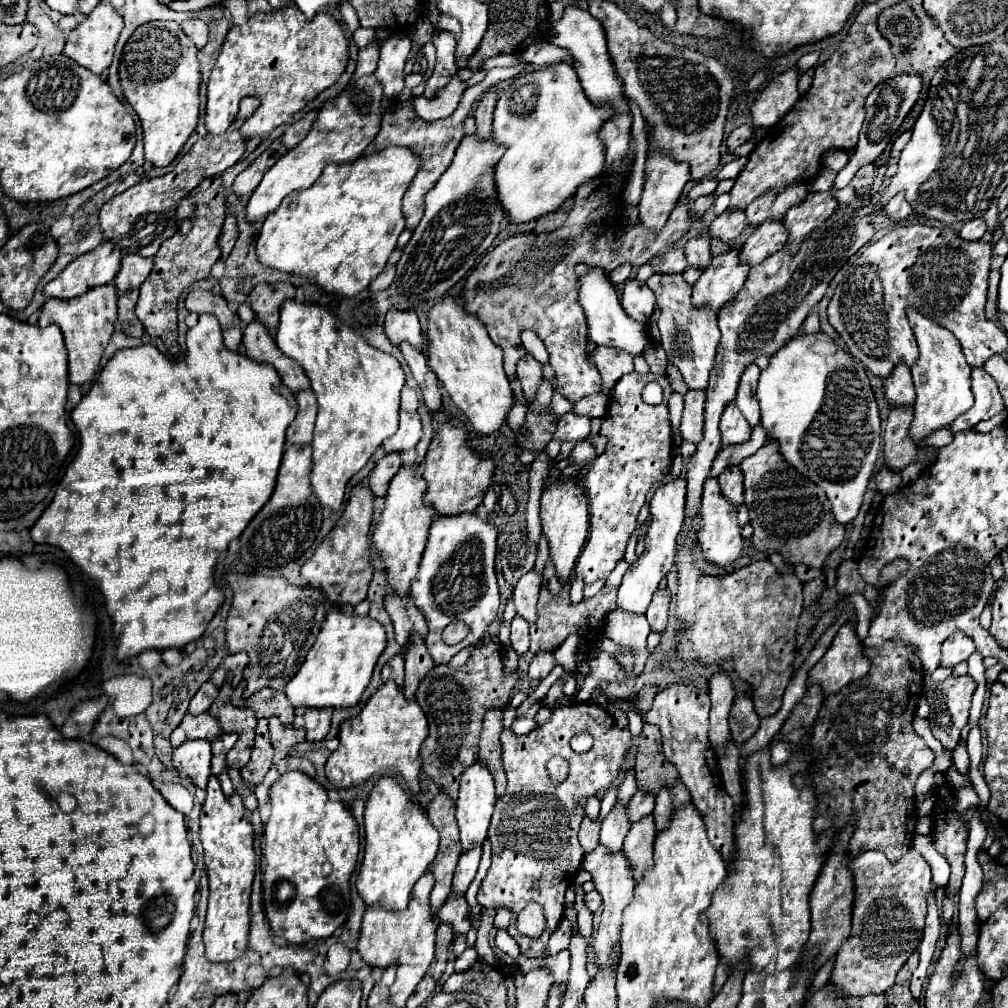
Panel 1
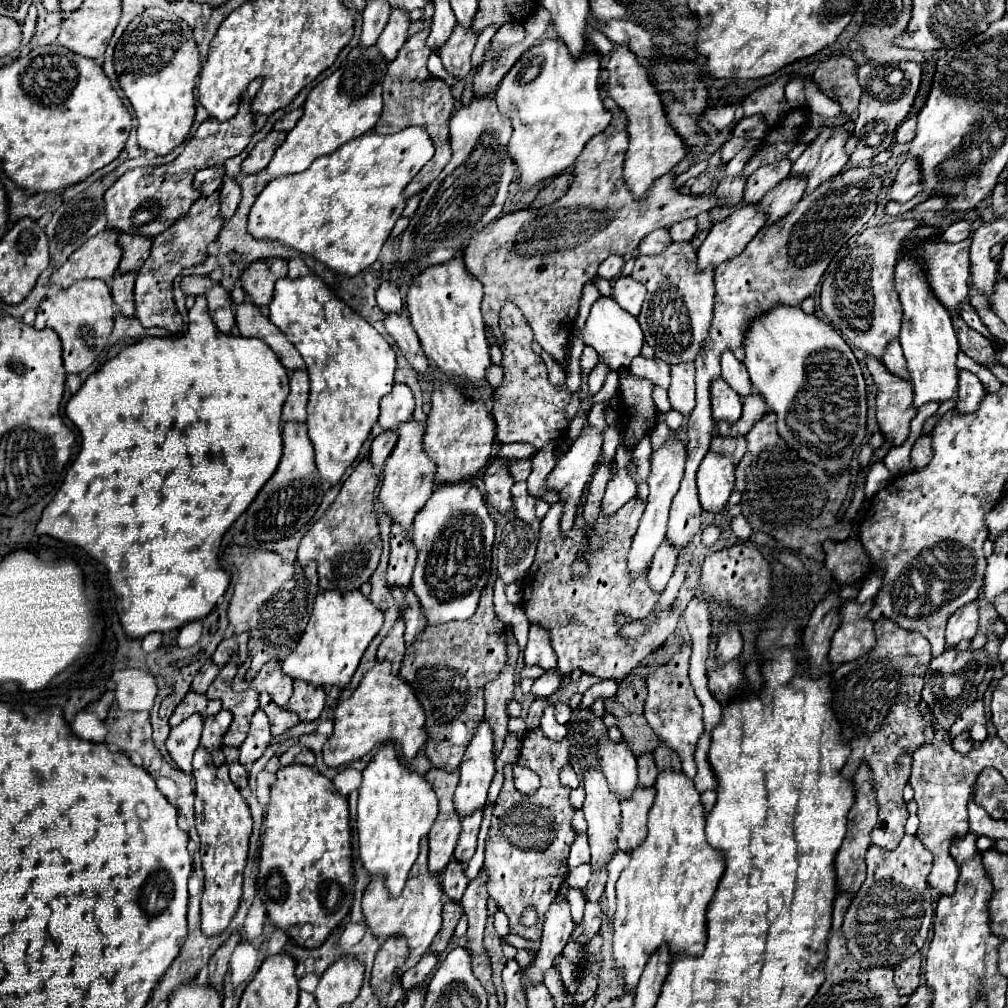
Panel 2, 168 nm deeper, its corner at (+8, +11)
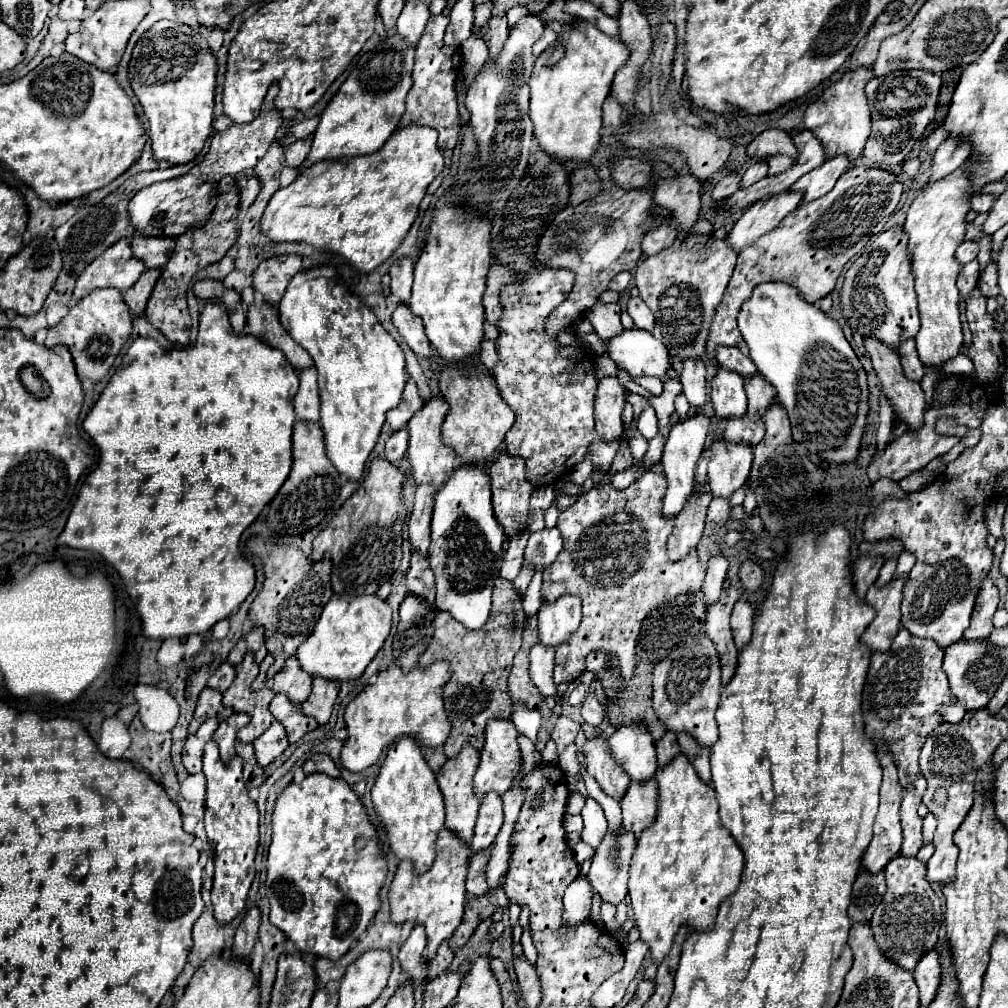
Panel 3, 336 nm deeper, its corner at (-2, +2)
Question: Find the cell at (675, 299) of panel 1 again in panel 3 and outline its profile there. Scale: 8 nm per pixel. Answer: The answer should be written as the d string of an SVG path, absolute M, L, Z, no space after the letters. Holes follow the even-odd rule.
M692 232L688 236L678 236L670 248L646 258L636 268L634 284L638 286L640 298L656 316L652 334L668 346L670 358L684 362L688 358L704 356L712 314L722 300L736 258L738 254L732 254L724 240L714 240L712 234L698 236Z

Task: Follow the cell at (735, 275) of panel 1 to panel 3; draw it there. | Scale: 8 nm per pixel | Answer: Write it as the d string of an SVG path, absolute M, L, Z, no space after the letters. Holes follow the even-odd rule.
M780 192L756 202L742 214L742 218L734 224L732 232L726 236L728 246L734 252L740 252L744 246L760 240L764 234L772 232L798 204L800 192Z

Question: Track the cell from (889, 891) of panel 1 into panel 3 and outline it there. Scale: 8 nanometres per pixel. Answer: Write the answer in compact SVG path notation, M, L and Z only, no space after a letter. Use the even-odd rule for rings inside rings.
M892 858L884 866L884 878L888 888L882 904L874 910L874 916L870 920L872 934L888 960L912 972L920 958L926 952L934 950L938 942L938 930L942 924L942 902L926 880L926 862L918 858Z

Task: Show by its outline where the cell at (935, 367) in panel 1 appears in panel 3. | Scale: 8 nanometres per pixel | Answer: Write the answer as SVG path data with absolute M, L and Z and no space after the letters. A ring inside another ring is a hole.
M968 162L934 184L928 184L922 194L912 202L904 230L910 236L908 254L912 260L916 294L918 294L918 310L920 310L920 332L916 334L916 350L920 362L930 370L940 370L948 360L960 354L962 346L962 328L960 328L960 312L958 312L958 288L956 278L960 274L960 264L954 258L956 248L964 240L966 232L966 212L970 210L970 182L966 172Z

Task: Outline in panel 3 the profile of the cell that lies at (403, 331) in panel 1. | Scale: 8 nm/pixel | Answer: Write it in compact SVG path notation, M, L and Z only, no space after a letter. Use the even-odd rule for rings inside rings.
M402 260L398 264L394 264L390 268L390 276L392 276L392 296L396 300L400 300L402 304L410 302L410 288L412 288L412 268L414 264L410 260Z

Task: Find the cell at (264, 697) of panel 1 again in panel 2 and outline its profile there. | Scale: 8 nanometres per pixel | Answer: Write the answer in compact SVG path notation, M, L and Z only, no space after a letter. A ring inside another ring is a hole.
M268 661L252 681L246 681L244 671L242 671L232 681L232 687L234 687L234 691L242 691L242 689L254 689L258 693L266 691L274 697L274 703L278 707L284 707L292 695L292 679L288 675L284 675L280 661Z

